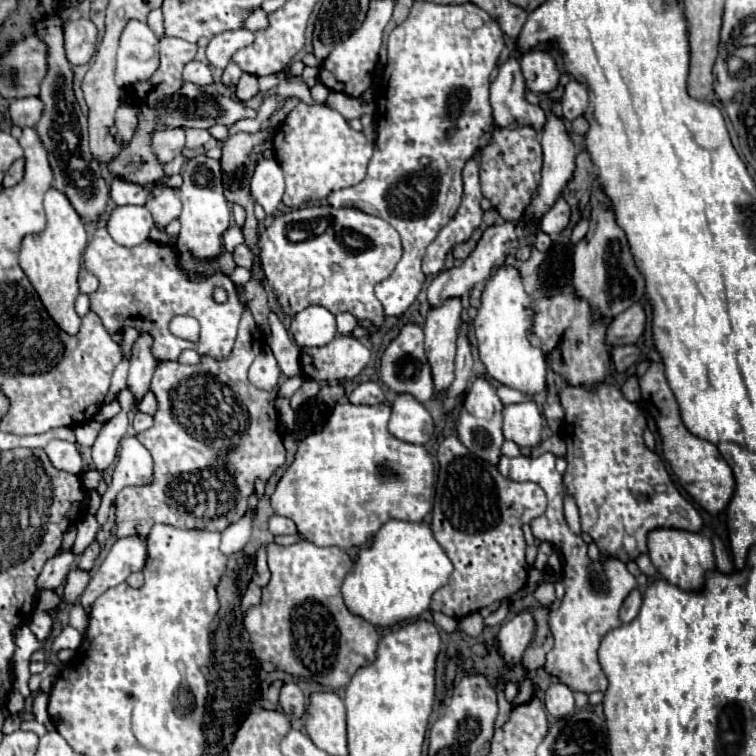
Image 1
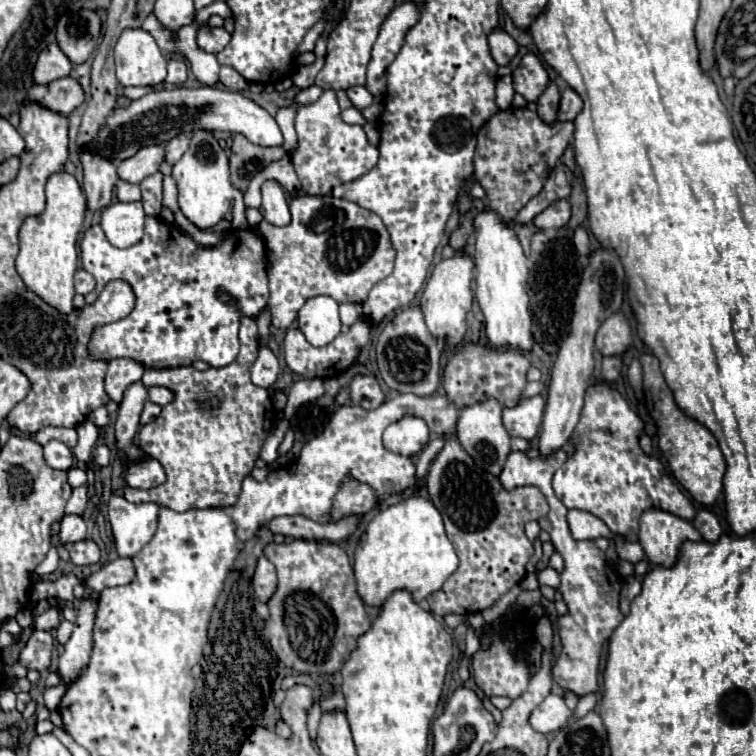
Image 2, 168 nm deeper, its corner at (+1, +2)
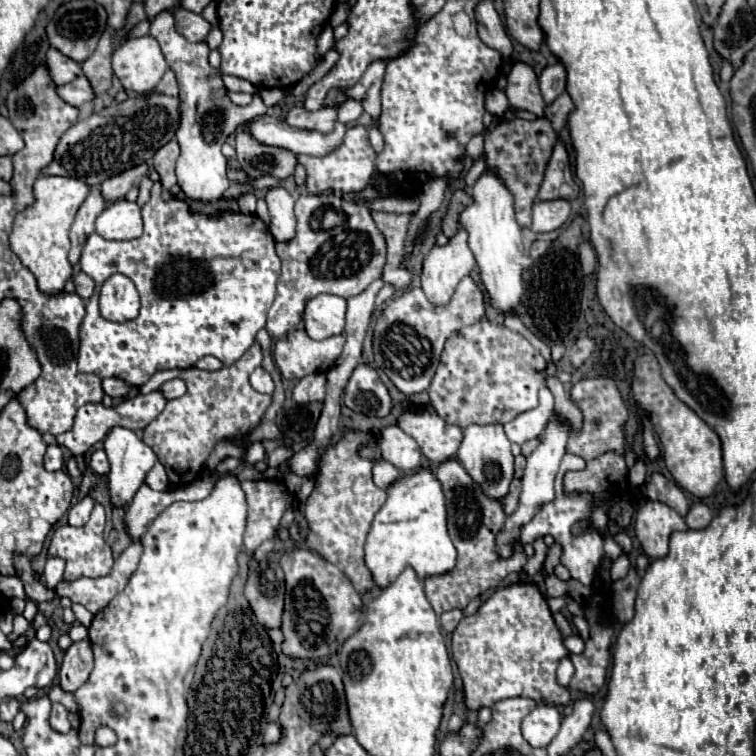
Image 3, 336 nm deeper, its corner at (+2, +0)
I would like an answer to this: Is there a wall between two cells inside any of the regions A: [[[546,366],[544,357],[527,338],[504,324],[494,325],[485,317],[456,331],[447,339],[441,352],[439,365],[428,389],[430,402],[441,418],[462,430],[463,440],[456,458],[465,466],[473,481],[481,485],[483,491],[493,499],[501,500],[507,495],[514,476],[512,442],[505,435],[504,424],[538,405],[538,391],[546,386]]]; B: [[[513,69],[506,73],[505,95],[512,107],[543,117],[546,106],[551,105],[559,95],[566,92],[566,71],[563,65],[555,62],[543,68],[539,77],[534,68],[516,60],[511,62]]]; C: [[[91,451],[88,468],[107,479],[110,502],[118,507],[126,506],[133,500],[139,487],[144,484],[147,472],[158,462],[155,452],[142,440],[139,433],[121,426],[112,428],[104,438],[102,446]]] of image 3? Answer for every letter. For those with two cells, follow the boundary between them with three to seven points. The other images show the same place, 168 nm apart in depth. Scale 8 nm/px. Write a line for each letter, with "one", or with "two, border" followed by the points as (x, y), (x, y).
A: two, border (503, 424), (494, 421), (486, 423), (475, 422), (461, 429)
B: two, border (538, 77), (540, 94), (546, 105)
C: two, border (102, 445), (109, 463), (109, 469), (105, 477)

